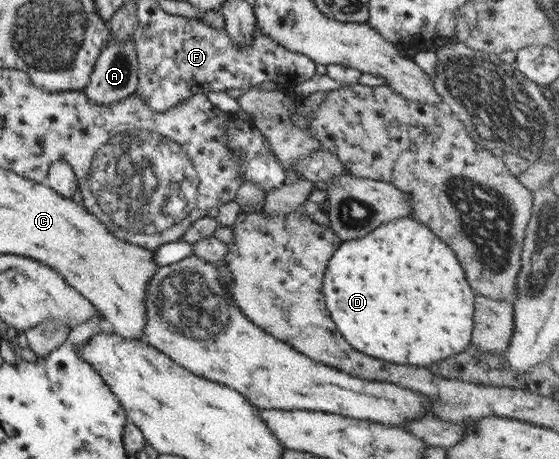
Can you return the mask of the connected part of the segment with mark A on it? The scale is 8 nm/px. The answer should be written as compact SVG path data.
M110 37L98 56L83 93L91 103L110 104L137 89L137 64L132 39L118 42Z

